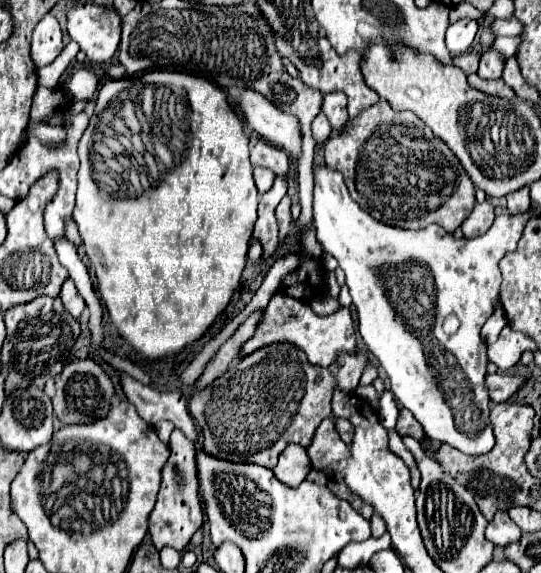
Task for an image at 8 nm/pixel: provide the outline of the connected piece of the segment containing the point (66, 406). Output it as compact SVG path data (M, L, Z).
M71 360L63 366L63 372L55 380L55 396L51 398L55 416L63 424L85 424L107 416L113 398L113 382L103 372L103 368L93 360Z

